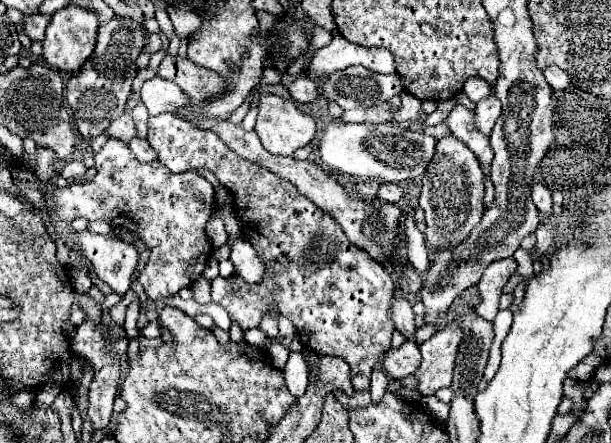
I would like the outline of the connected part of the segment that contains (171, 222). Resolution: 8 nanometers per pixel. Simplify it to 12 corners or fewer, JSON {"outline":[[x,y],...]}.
{"outline":[[108,138],[96,176],[54,192],[68,222],[140,236],[150,300],[190,288],[212,254],[212,184],[138,162]]}

